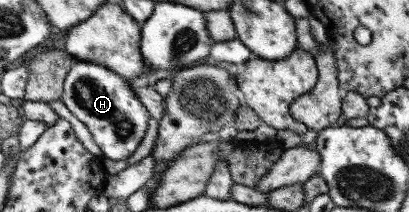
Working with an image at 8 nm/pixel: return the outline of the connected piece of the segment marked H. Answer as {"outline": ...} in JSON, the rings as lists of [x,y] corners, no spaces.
{"outline":[[[73,61],[62,82],[60,101],[88,128],[102,156],[126,160],[140,144],[147,129],[149,114],[130,90],[130,82],[112,70],[88,61]]]}

